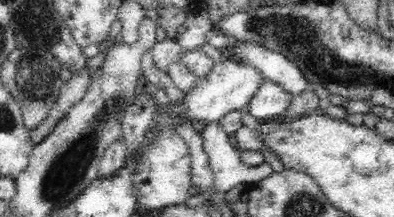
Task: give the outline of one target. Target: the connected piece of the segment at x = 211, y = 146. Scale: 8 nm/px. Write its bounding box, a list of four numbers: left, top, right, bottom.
[200,121,273,193]

